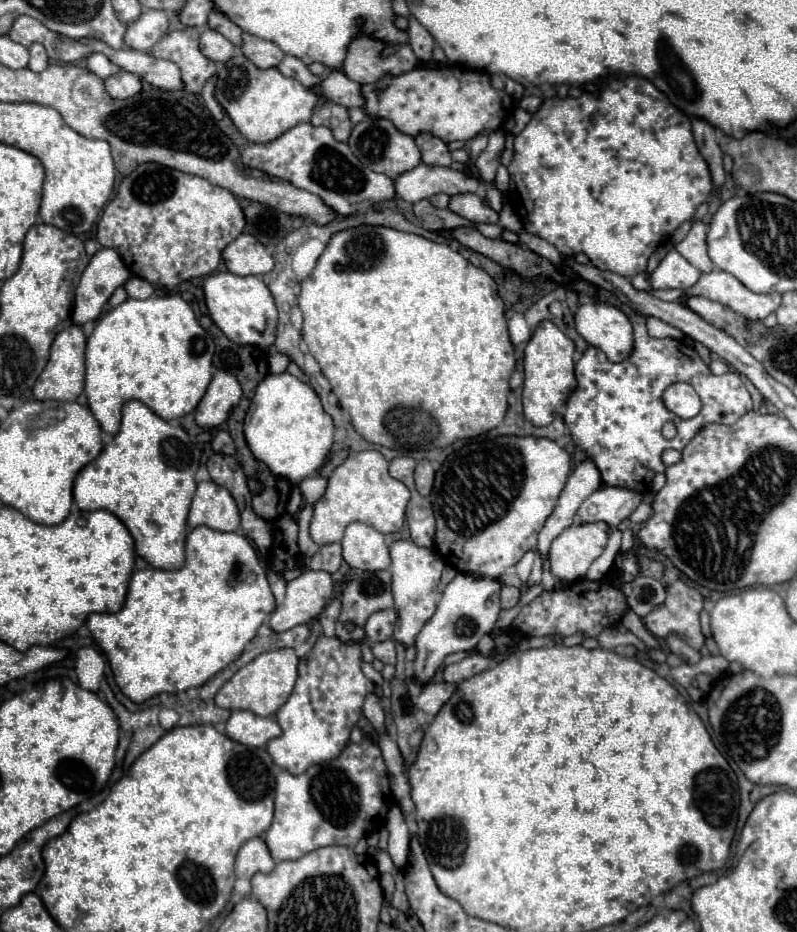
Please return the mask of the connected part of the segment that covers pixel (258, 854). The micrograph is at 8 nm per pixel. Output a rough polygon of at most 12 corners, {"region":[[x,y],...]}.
{"region":[[263,838],[239,848],[235,876],[251,878],[275,868]]}

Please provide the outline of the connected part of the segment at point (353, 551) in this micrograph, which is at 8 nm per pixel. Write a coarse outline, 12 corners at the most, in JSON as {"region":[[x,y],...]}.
{"region":[[353,522],[341,540],[357,570],[387,570],[389,548],[375,528]]}

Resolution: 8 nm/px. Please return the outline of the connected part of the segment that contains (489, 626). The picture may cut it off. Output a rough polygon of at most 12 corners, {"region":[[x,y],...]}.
{"region":[[457,574],[415,638],[413,678],[429,684],[499,616],[497,580]]}

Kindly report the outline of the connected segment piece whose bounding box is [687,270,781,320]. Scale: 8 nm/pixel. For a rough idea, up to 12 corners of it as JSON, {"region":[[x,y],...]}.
{"region":[[723,270],[701,274],[687,290],[749,320],[763,320],[781,294],[757,294]]}

